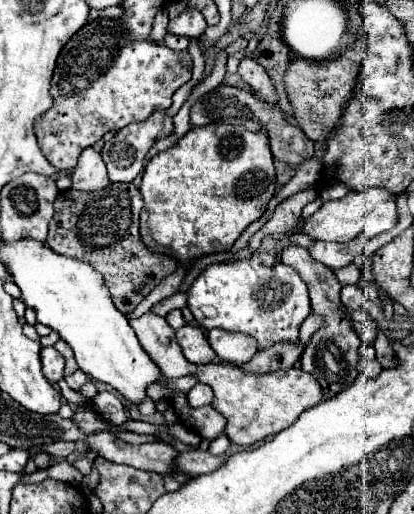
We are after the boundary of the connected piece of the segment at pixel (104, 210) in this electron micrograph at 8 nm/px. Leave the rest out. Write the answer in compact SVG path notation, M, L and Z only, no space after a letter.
M108 184L98 192L66 190L54 202L54 218L46 244L58 254L84 260L102 272L112 300L122 314L132 312L138 302L150 294L180 262L166 254L156 254L142 242L138 218L142 210L140 190L130 184Z

